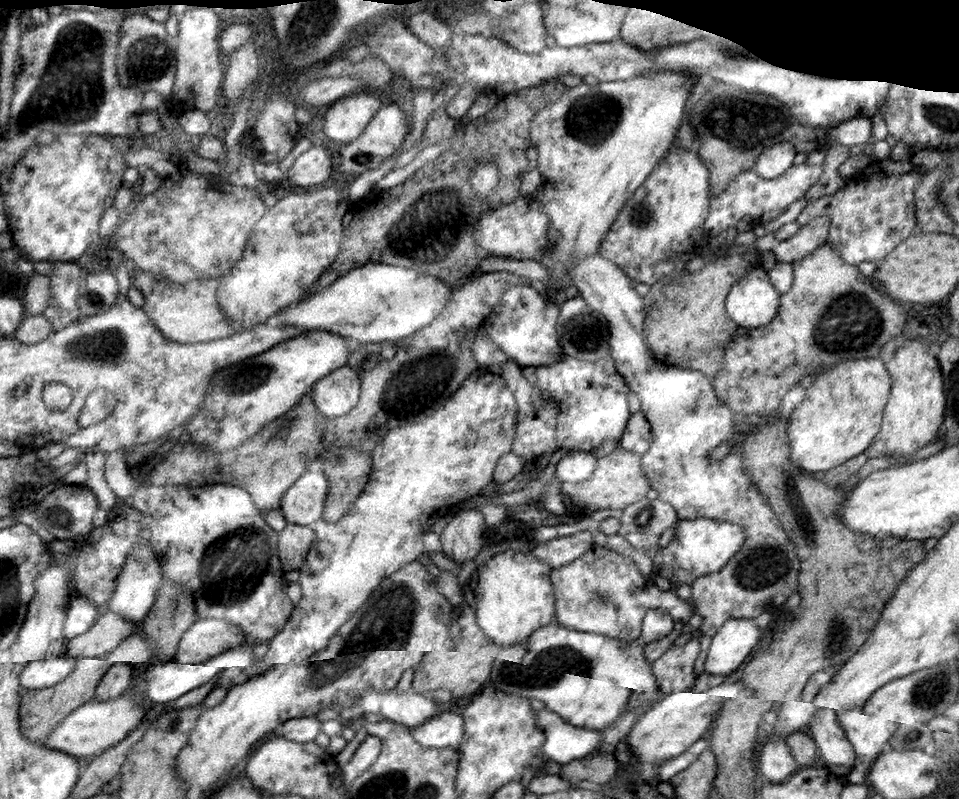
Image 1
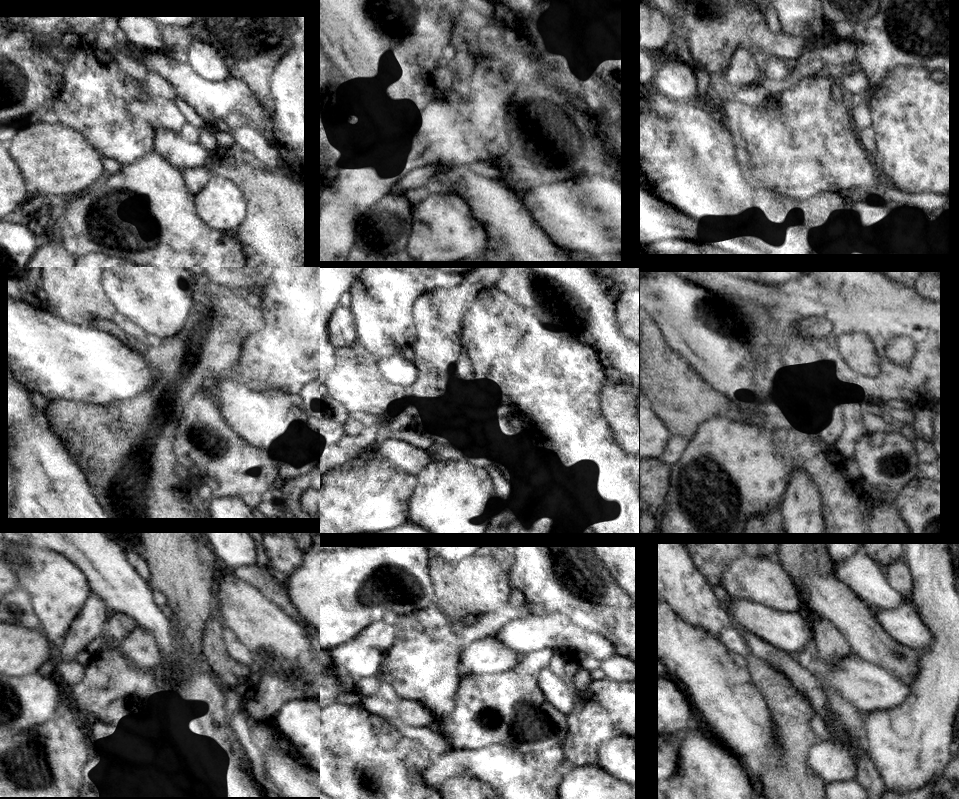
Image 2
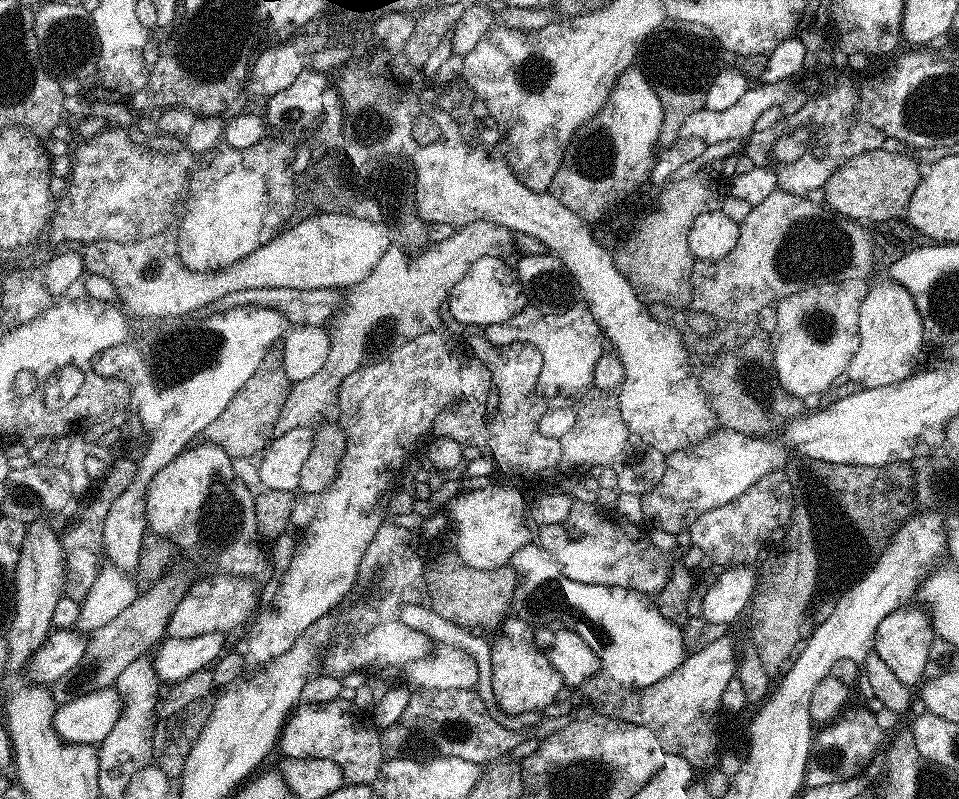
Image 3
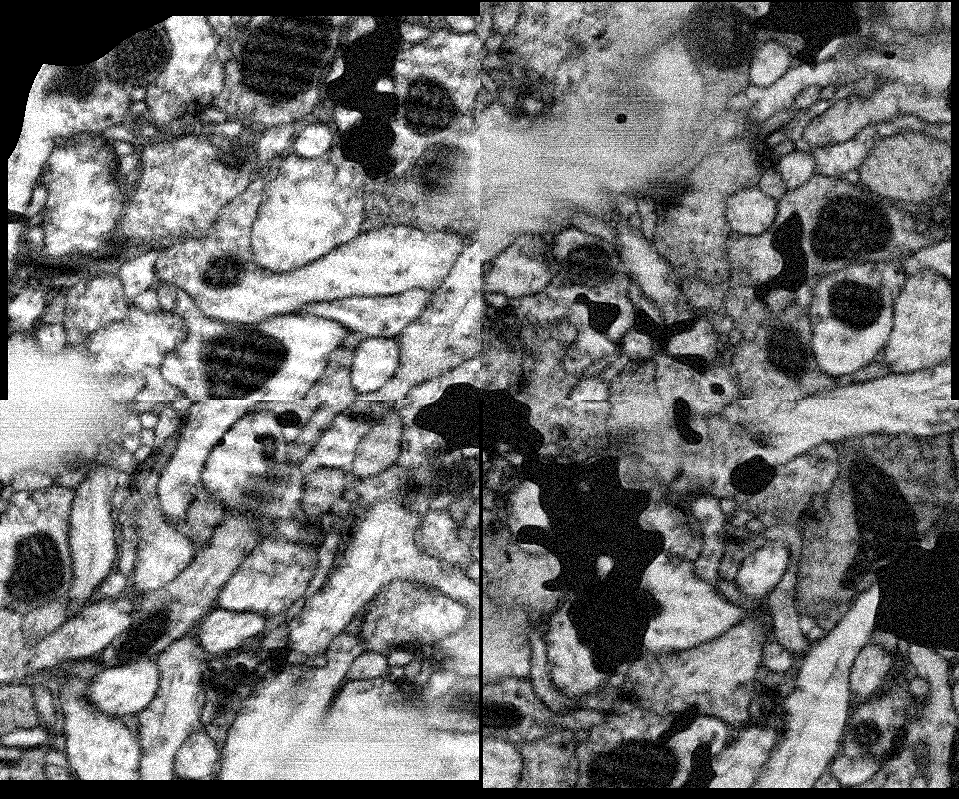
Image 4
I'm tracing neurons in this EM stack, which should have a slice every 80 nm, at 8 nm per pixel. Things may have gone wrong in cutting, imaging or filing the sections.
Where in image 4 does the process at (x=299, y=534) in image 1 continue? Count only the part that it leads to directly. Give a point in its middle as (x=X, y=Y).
(x=323, y=486)

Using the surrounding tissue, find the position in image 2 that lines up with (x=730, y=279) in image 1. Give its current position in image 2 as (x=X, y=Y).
(x=241, y=186)

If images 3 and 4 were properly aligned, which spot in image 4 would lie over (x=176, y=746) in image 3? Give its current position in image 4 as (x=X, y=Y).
(x=225, y=717)

